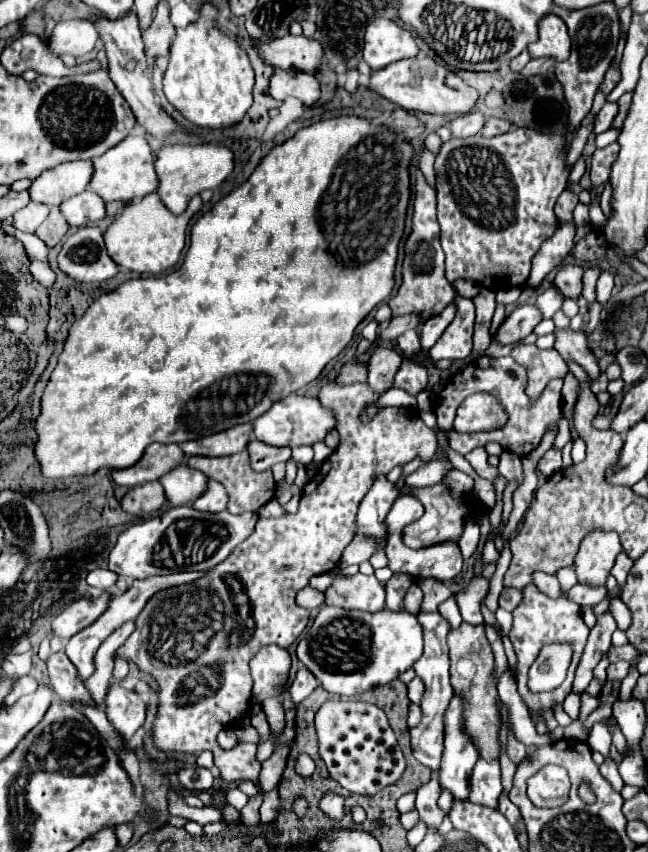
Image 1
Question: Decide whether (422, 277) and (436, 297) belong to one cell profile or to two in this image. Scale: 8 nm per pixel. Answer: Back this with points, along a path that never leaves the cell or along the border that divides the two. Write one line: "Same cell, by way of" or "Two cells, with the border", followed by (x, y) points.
Same cell, by way of (426, 289)

